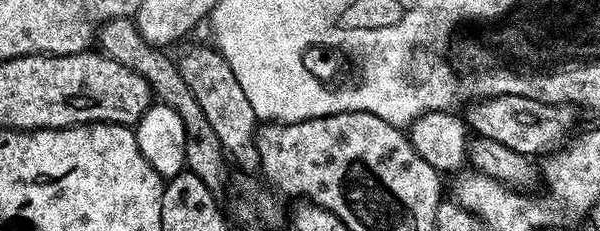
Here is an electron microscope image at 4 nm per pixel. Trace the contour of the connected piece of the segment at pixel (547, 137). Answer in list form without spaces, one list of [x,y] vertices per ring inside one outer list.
[[[491,96],[481,102],[483,104],[478,104],[475,108],[470,106],[465,109],[464,119],[469,131],[484,138],[492,138],[529,158],[538,158],[555,151],[574,128],[576,112],[570,106],[545,104],[523,96]]]

